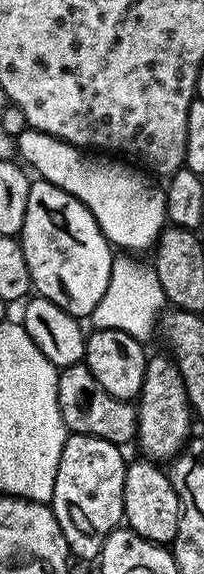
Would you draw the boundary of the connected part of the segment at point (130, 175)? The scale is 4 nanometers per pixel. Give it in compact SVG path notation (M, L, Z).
M30 127L24 130L17 137L17 153L23 156L22 164L32 170L35 168L42 180L61 187L61 191L79 200L91 212L93 219L97 219L101 231L116 250L150 250L154 246L159 232L168 224L165 189L158 180L126 160L96 155Z

